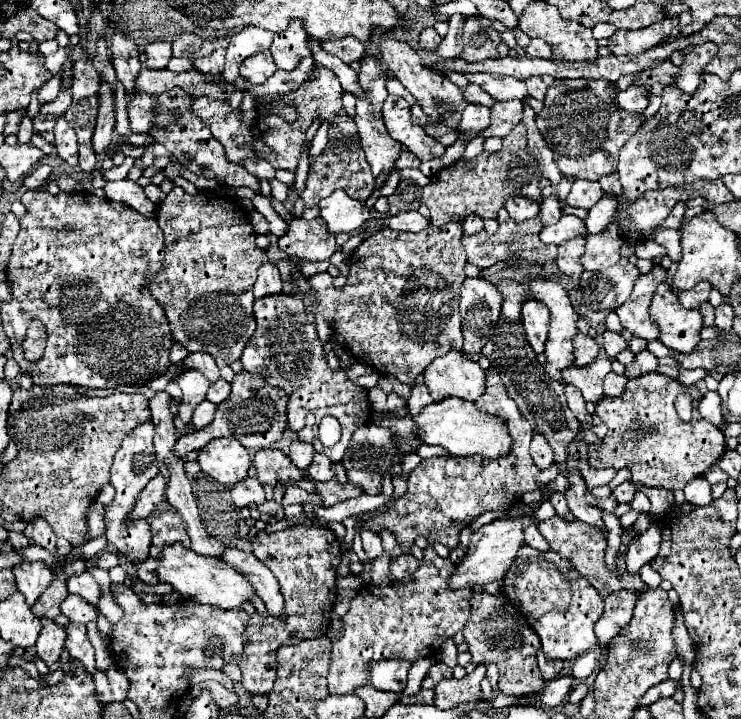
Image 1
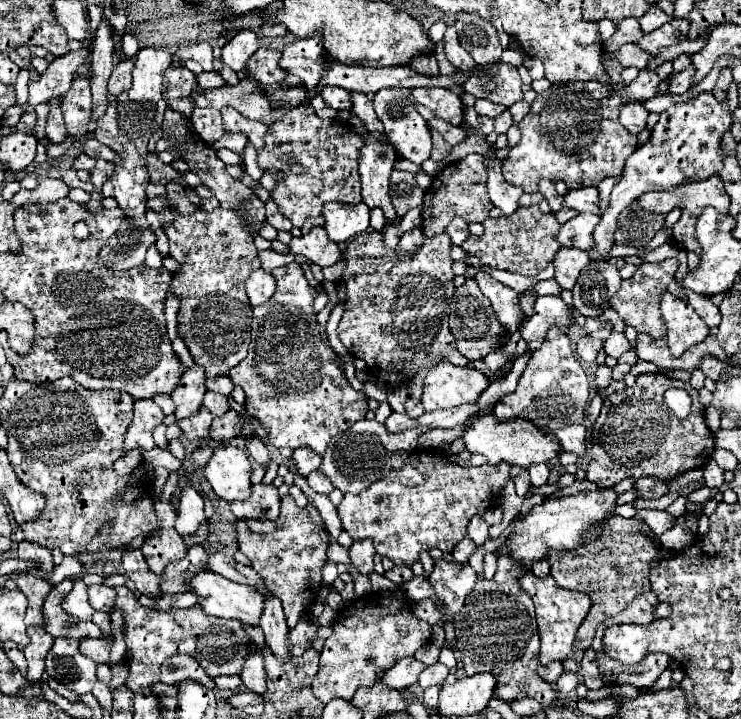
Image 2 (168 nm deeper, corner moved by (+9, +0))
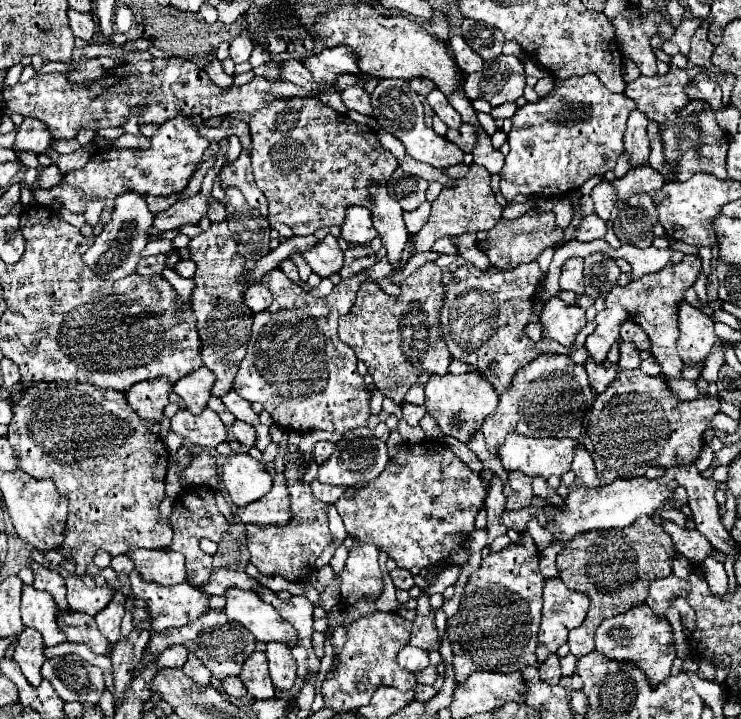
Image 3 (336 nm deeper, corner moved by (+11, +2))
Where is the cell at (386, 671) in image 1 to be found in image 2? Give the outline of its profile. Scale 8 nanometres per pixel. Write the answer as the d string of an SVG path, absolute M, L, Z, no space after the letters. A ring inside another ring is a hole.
M406 657L406 659L400 659L398 663L394 663L394 667L390 667L390 671L384 671L380 683L384 683L386 687L392 687L392 689L406 689L418 681L418 675L422 669L424 669L424 665L420 661L416 661L414 657Z

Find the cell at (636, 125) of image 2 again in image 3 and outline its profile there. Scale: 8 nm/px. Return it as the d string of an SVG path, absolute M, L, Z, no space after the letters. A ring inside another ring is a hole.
M638 109L630 113L628 127L624 133L624 155L628 155L628 163L632 169L640 165L648 165L650 141L646 135L646 125L648 125L648 117L644 113L640 113Z

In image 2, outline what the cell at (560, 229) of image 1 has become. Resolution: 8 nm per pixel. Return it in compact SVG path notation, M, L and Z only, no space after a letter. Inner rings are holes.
M580 213L576 217L572 217L570 221L566 221L556 239L560 245L564 247L576 247L576 249L588 249L592 241L592 231L598 225L600 215L592 215L592 213Z

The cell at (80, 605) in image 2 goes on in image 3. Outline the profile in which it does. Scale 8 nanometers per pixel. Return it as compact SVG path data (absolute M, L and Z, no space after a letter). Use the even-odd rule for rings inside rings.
M68 575L66 577L66 587L68 587L68 603L74 611L80 613L88 613L88 615L96 615L100 609L104 609L104 605L108 605L108 601L112 601L112 593L114 589L104 583L102 587L86 587L82 583L82 577L78 575Z

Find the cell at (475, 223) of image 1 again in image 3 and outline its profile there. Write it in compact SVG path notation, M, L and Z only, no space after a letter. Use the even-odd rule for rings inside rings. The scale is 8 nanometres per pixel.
M442 237L442 239L438 239L438 241L432 245L430 251L440 253L440 255L454 255L454 253L456 253L456 247L454 247L452 239L454 239L454 237Z

